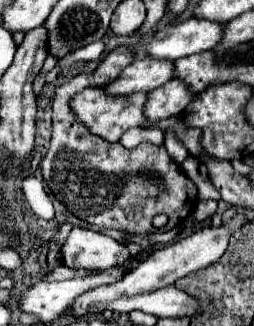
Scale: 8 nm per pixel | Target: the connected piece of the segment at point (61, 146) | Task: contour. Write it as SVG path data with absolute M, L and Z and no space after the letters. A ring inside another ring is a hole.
M118 47L112 51L94 73L76 75L68 83L60 85L54 95L54 113L52 113L52 137L48 153L44 155L40 169L42 177L48 183L50 191L56 195L66 209L88 225L96 225L100 229L116 229L128 231L134 235L156 233L152 219L158 213L168 215L168 225L162 231L168 231L182 221L186 221L196 203L198 189L184 175L180 165L176 165L166 147L154 143L140 143L136 149L124 149L120 143L108 143L90 135L74 115L70 115L68 101L74 93L84 91L86 87L102 87L110 79L116 79L120 71L130 65L132 55L128 49Z

